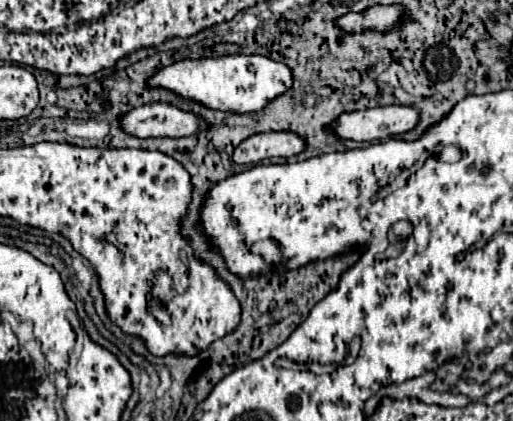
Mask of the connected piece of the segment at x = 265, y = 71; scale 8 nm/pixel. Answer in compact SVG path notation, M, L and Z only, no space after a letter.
M235 54L235 56L175 62L159 70L153 78L149 78L149 84L173 90L183 98L191 98L205 104L207 108L247 114L261 110L269 100L291 88L291 70L285 64L265 56Z

